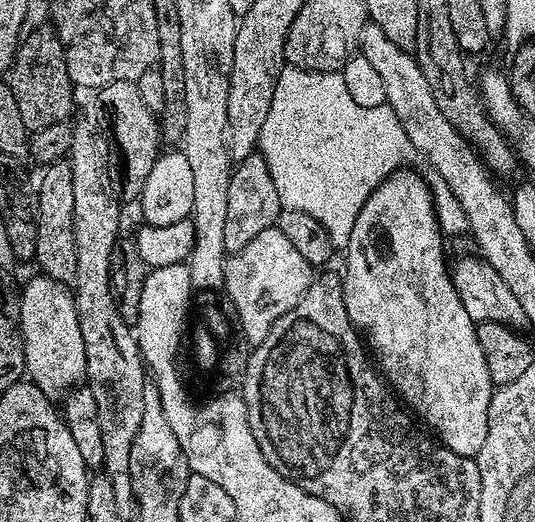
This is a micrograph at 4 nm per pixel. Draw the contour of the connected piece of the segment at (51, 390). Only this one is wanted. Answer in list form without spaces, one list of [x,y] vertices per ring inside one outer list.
[[[37,275],[20,289],[17,324],[22,335],[25,376],[49,401],[61,402],[64,394],[86,380],[84,335],[80,335],[74,294],[63,282]]]

